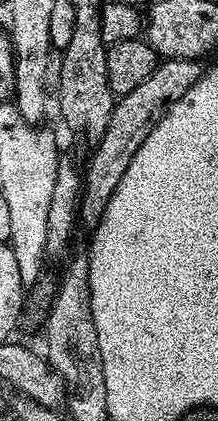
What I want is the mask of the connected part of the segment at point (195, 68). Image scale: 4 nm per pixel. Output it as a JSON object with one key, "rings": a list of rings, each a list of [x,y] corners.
{"rings":[[[171,57],[162,60],[155,67],[155,71],[151,71],[151,75],[147,75],[147,79],[143,79],[139,87],[135,87],[135,91],[127,91],[127,95],[116,98],[107,131],[103,131],[101,140],[96,142],[94,149],[97,150],[89,161],[89,177],[87,173],[87,184],[83,189],[84,200],[98,203],[108,201],[123,171],[131,167],[131,159],[135,159],[135,151],[139,151],[143,139],[151,135],[151,131],[163,119],[167,110],[179,99],[183,99],[183,95],[187,95],[187,91],[199,80],[202,72],[200,60]]]}

